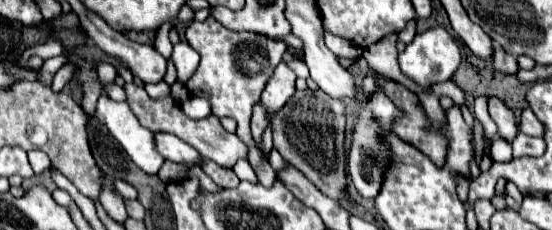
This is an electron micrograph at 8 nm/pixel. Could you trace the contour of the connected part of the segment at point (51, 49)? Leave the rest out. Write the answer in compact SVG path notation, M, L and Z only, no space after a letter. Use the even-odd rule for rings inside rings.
M49 40L47 44L41 44L41 46L33 46L25 50L23 52L23 56L21 56L17 62L19 62L19 64L25 64L25 62L27 62L27 60L29 60L33 54L35 54L35 56L40 55L43 60L47 60L51 57L62 54L62 52L62 47L58 42Z

